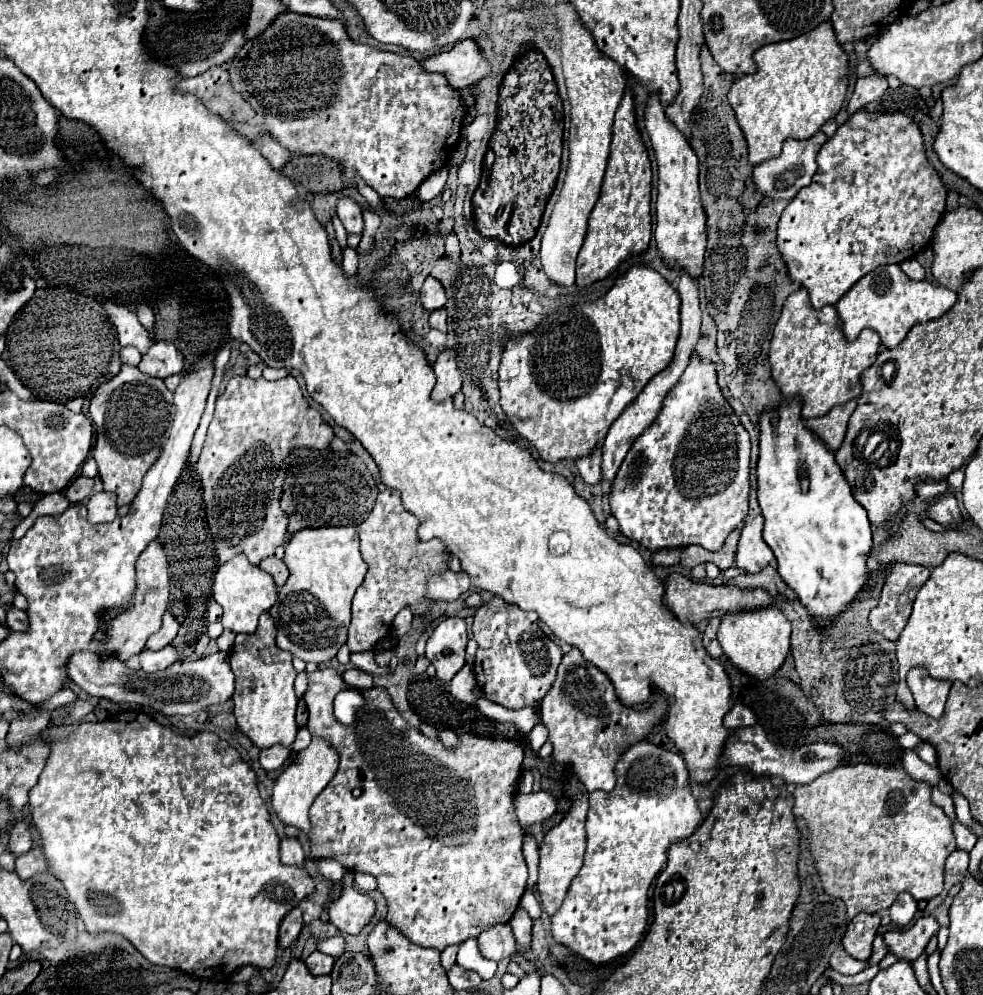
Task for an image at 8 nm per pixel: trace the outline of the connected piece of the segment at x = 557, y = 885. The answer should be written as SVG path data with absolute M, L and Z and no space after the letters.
M578 796L572 804L570 814L564 818L564 822L560 822L556 828L552 828L548 832L548 836L544 838L542 848L540 848L540 902L542 902L542 908L550 916L562 906L562 900L564 900L574 876L582 868L582 856L584 856L584 848L586 848L586 838L584 838L586 808L588 808L586 796Z

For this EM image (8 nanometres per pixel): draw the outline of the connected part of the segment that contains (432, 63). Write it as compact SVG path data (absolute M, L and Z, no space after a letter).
M472 38L458 42L450 50L430 56L428 60L422 62L422 66L426 66L428 72L444 74L448 82L458 90L478 84L492 70L478 42Z

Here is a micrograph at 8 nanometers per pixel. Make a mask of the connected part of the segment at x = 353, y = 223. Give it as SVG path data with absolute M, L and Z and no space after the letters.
M342 198L338 202L338 218L342 220L344 228L348 234L360 234L364 230L364 220L362 220L362 210L360 206L350 200L350 198Z

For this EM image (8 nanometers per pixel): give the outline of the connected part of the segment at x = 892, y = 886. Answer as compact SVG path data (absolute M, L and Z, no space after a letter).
M854 764L854 766L836 768L834 772L830 772L826 776L820 776L812 784L796 786L794 798L796 798L794 812L802 814L804 820L808 822L808 832L810 832L810 842L812 842L810 848L812 848L812 856L816 860L816 866L818 866L818 872L820 872L820 878L822 878L822 886L826 888L826 892L830 896L842 898L846 902L848 920L852 920L860 912L876 914L880 910L890 908L900 892L910 892L914 896L914 900L932 900L934 896L938 896L942 892L944 862L946 862L948 854L956 850L956 842L954 842L954 834L952 834L952 828L950 828L950 818L944 814L942 808L938 808L930 802L930 786L926 782L912 780L902 768L882 768L882 766L870 766L870 764Z

